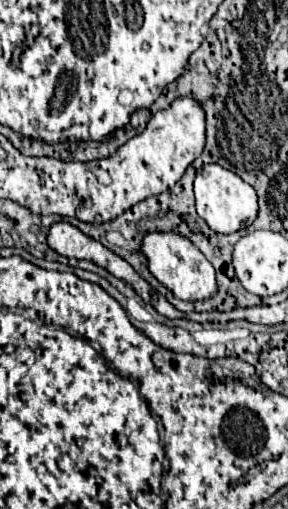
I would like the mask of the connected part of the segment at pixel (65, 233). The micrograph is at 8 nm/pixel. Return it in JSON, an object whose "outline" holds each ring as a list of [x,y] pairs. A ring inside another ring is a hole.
{"outline":[[[58,222],[52,224],[50,232],[48,232],[48,246],[58,252],[60,256],[66,258],[84,258],[84,260],[92,260],[94,264],[106,268],[112,276],[124,280],[126,284],[130,284],[144,302],[152,302],[150,296],[150,284],[138,276],[138,272],[126,262],[122,260],[118,254],[110,252],[106,246],[102,246],[100,242],[92,240],[90,236],[82,234],[78,228],[74,228],[68,222]]]}

